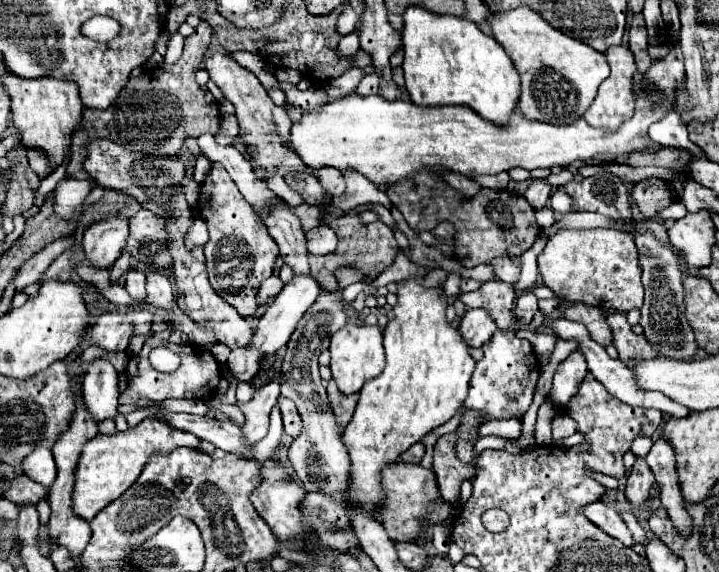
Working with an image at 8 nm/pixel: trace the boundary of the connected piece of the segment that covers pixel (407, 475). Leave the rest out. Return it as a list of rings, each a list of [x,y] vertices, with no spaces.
[[[391,462],[381,470],[381,486],[385,500],[377,510],[379,522],[389,534],[391,540],[401,542],[413,542],[421,534],[423,526],[421,520],[425,520],[425,526],[437,524],[447,520],[453,514],[451,504],[443,502],[435,484],[433,470],[425,470],[419,464],[407,464],[407,462]]]

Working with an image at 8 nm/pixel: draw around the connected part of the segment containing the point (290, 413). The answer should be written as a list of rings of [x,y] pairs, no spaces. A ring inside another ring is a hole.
[[[281,396],[281,398],[279,398],[279,408],[281,408],[285,432],[287,432],[291,438],[297,438],[299,432],[301,432],[301,418],[299,418],[299,412],[297,412],[295,404]]]

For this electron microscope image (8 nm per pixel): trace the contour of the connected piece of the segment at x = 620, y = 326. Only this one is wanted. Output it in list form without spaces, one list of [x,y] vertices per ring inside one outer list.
[[[617,310],[605,312],[605,320],[611,326],[613,332],[613,344],[619,352],[619,360],[641,360],[641,358],[653,358],[657,352],[651,348],[645,336],[637,336],[631,330],[631,324],[627,322],[627,316]]]

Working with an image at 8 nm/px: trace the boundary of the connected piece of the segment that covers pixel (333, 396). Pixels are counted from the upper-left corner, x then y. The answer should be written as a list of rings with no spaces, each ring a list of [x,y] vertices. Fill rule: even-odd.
[[[329,380],[327,392],[329,392],[331,408],[333,408],[333,412],[335,412],[339,430],[345,430],[345,426],[347,426],[349,420],[353,418],[353,412],[355,412],[357,400],[359,400],[359,394],[341,394],[341,392],[337,390],[337,384],[335,384],[333,380]]]

